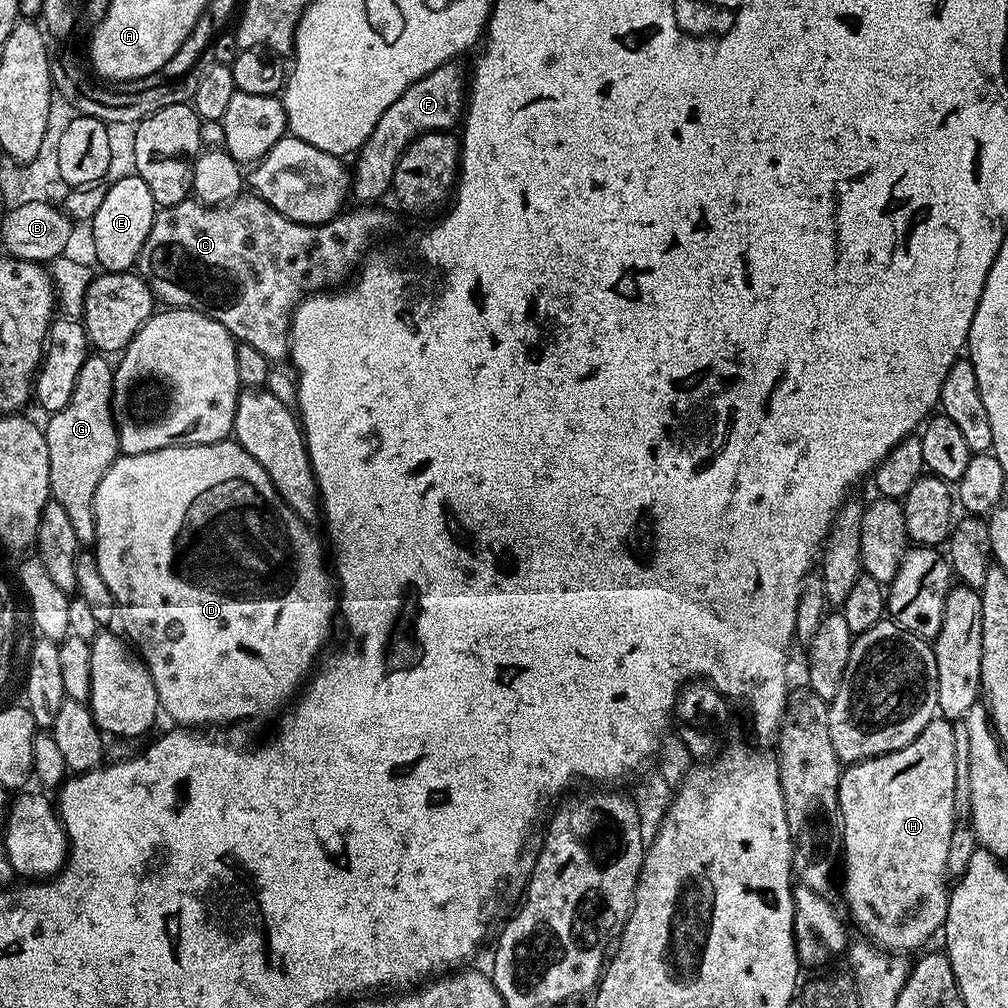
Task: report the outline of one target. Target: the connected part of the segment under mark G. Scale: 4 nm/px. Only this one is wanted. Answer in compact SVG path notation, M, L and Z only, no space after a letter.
M90 354L86 362L82 362L82 370L78 370L78 382L74 386L74 394L62 410L51 413L47 417L48 424L43 425L46 438L46 450L50 450L50 496L65 507L66 514L74 526L74 534L82 546L92 546L96 542L96 515L94 514L94 494L98 490L98 482L106 474L106 470L117 458L120 443L116 437L116 420L112 417L112 373L113 365L108 365L109 357L104 354Z

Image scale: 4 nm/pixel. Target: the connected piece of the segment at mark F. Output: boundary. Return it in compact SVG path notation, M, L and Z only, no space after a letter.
M449 62L441 66L438 70L434 70L430 74L426 74L425 77L421 78L421 80L418 80L414 82L413 85L410 85L408 89L405 90L403 94L401 94L401 97L398 98L396 102L394 102L393 105L390 105L389 108L386 110L384 114L382 114L381 118L378 119L377 125L374 126L373 132L370 134L367 141L364 142L363 145L361 145L359 151L355 153L354 159L356 159L356 168L354 164L354 171L351 173L350 176L350 192L351 195L354 197L357 196L357 201L360 202L376 202L379 200L376 200L379 198L380 195L383 194L383 192L387 193L389 189L392 187L392 175L394 174L394 170L396 169L396 163L398 162L398 158L401 156L401 154L404 153L404 150L406 146L408 145L411 140L416 139L416 137L420 136L423 132L446 132L452 129L455 129L456 127L461 123L462 120L462 113L465 111L466 108L466 80L464 77L464 80L462 77L460 77L460 68L458 66L459 63L456 62Z

